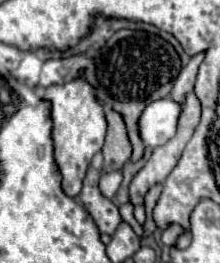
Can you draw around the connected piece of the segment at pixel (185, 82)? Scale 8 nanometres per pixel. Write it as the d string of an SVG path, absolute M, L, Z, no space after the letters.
M195 55L187 67L181 69L179 77L175 79L175 85L173 85L173 91L171 91L171 99L177 101L177 103L183 103L187 93L193 91L193 85L195 85L195 77L197 77L197 69L199 69L199 63L203 61L203 55Z

